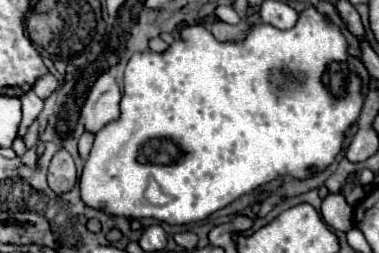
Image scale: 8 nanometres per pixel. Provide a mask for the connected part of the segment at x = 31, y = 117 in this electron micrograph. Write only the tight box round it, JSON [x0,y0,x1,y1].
[17,90,43,138]

